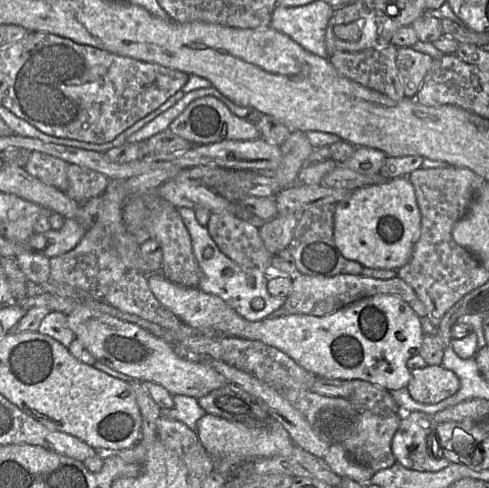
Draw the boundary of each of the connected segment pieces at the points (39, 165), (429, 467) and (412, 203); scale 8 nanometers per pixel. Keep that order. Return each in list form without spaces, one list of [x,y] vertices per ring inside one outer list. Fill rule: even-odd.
[[[32,151],[24,170],[41,182],[65,192],[68,187],[66,161],[41,152]]]
[[[415,411],[402,415],[391,445],[396,462],[407,469],[422,472],[437,472],[452,464],[441,457],[434,434],[437,424],[432,415],[424,412]],[[429,436],[432,437],[436,452]]]
[[[399,177],[389,182],[354,189],[344,200],[336,204],[334,214],[334,241],[340,253],[348,260],[356,261],[363,267],[398,270],[409,262],[412,257],[415,243],[421,232],[421,213],[417,204],[415,190],[408,177]]]

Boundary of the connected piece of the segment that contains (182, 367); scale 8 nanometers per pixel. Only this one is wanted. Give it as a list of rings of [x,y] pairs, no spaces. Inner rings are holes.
[[[80,305],[67,315],[67,324],[75,334],[75,340],[80,342],[96,361],[126,376],[160,384],[172,395],[198,399],[229,383],[225,376],[209,364],[178,356],[170,343],[133,323]]]

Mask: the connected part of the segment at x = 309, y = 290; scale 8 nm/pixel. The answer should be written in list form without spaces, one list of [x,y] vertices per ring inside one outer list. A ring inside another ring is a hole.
[[[300,274],[292,279],[290,293],[282,306],[268,317],[281,317],[293,314],[306,314],[325,316],[358,300],[377,294],[395,295],[404,300],[419,317],[426,315],[424,304],[418,298],[414,289],[399,277],[390,279],[375,279],[352,274],[339,274],[336,276],[311,276]]]

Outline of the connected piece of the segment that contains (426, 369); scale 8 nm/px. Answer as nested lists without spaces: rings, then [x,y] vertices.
[[[426,365],[411,371],[406,388],[415,401],[436,404],[454,395],[460,388],[460,380],[441,365]]]

